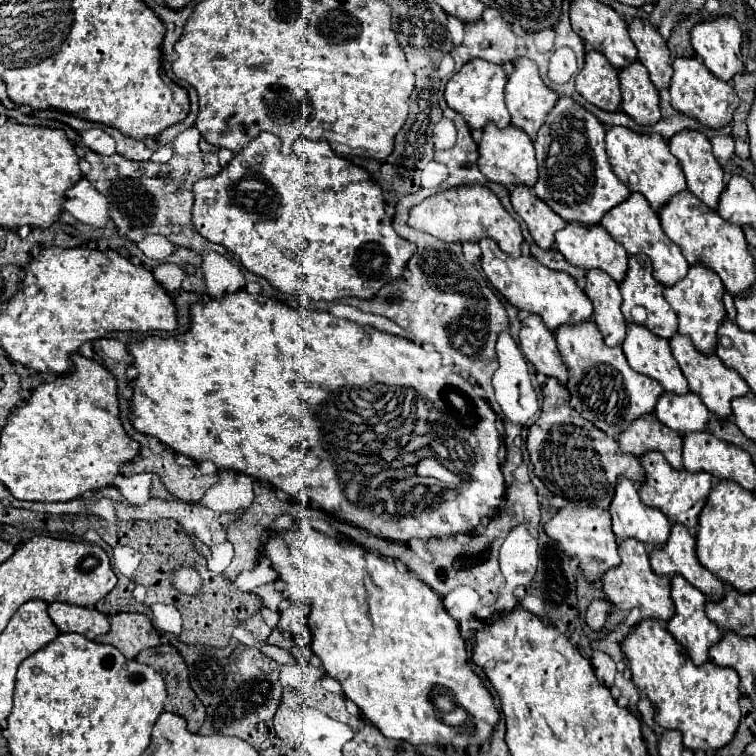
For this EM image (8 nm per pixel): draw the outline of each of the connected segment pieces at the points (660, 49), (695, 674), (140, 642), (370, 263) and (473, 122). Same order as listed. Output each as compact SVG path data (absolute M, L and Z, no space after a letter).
M634 19L630 23L630 37L638 49L638 61L648 69L650 81L660 91L670 85L672 65L670 65L670 51L666 41L660 37L658 29L650 23Z
M656 619L640 621L628 637L622 641L622 651L632 671L634 685L646 693L656 709L656 725L662 729L678 729L682 733L682 743L690 751L718 751L734 739L734 733L740 723L740 677L732 669L720 669L706 661L704 665L696 667L686 655L684 649L672 639L672 635L664 629L664 625Z
M118 613L112 615L110 623L112 629L106 635L96 637L96 641L114 645L124 653L126 659L134 659L142 649L160 645L160 633L154 629L152 621L146 615Z
M260 133L218 175L194 185L192 225L208 241L234 253L242 267L264 277L282 293L302 293L312 301L336 301L342 297L374 299L384 283L400 279L416 245L400 239L386 215L382 187L372 177L338 157L328 141L296 139L290 151L282 149L272 133Z
M474 59L472 63L464 65L446 85L444 99L450 109L460 113L470 129L484 129L488 123L494 123L498 129L506 129L510 123L510 113L504 103L504 85L508 77L500 65L484 63Z

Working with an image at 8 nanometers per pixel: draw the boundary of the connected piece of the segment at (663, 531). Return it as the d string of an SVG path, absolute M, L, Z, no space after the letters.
M620 479L614 501L610 505L616 539L636 539L650 547L664 547L670 535L670 521L664 513L644 507L638 489L630 479Z

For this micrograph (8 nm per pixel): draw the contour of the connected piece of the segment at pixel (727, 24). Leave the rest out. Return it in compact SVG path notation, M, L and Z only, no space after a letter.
M718 17L694 25L692 47L708 71L724 81L744 73L746 65L740 53L742 31L732 17Z

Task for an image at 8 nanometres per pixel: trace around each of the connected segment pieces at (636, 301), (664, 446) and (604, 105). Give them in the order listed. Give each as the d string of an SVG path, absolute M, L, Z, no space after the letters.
M632 255L628 257L628 263L628 275L624 283L620 283L620 293L624 299L622 313L626 323L632 323L632 307L640 305L648 313L642 325L662 339L672 339L672 335L676 335L676 313L668 307L662 295L664 287L652 277L652 267Z
M648 415L648 419L640 419L620 435L618 445L624 453L630 453L634 457L642 457L648 451L660 451L664 459L676 469L682 469L682 439L674 431L668 431L668 427L660 425L660 421L654 415Z
M596 51L586 55L584 69L576 75L576 91L602 111L620 109L618 71L606 59L600 59Z

